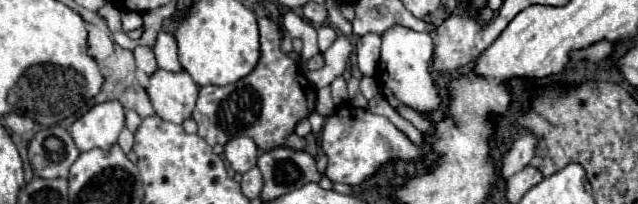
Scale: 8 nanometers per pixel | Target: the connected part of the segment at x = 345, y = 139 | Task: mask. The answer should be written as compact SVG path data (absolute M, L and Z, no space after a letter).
M340 105L326 119L322 129L322 149L328 155L326 177L334 183L360 185L374 177L388 161L402 159L406 163L422 161L422 151L384 115L374 115L366 109Z

